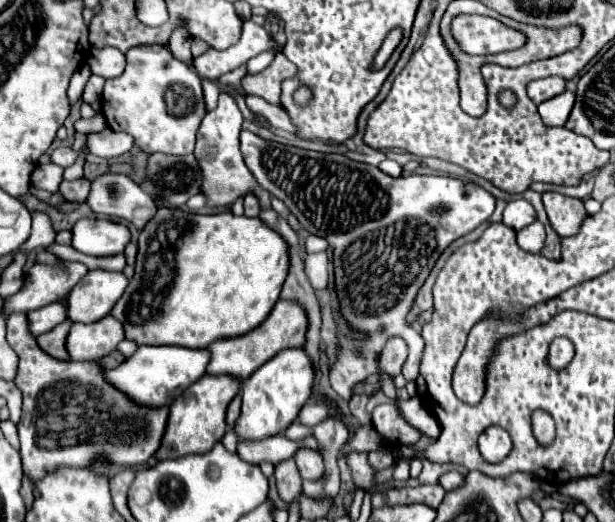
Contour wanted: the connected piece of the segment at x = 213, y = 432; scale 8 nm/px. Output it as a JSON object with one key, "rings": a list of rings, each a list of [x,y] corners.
{"rings":[[[200,378],[196,380],[176,402],[170,406],[166,432],[162,436],[162,444],[156,450],[156,460],[176,460],[188,454],[204,454],[210,452],[212,446],[226,434],[226,408],[230,398],[236,396],[238,382],[232,378]]]}

